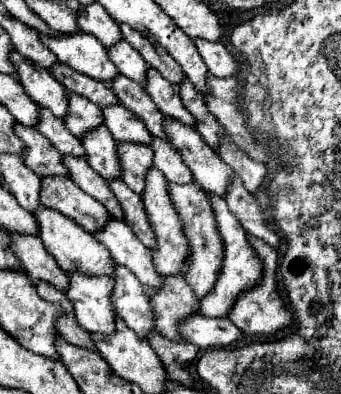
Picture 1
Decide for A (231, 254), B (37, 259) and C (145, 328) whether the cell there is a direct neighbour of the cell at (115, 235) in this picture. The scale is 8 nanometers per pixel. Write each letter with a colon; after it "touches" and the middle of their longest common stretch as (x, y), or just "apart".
A: apart
B: apart
C: touches (135, 275)

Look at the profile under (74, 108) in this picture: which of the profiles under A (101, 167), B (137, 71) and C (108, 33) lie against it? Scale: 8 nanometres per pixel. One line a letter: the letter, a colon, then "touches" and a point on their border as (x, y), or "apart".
A: touches (91, 130)
B: apart
C: apart

